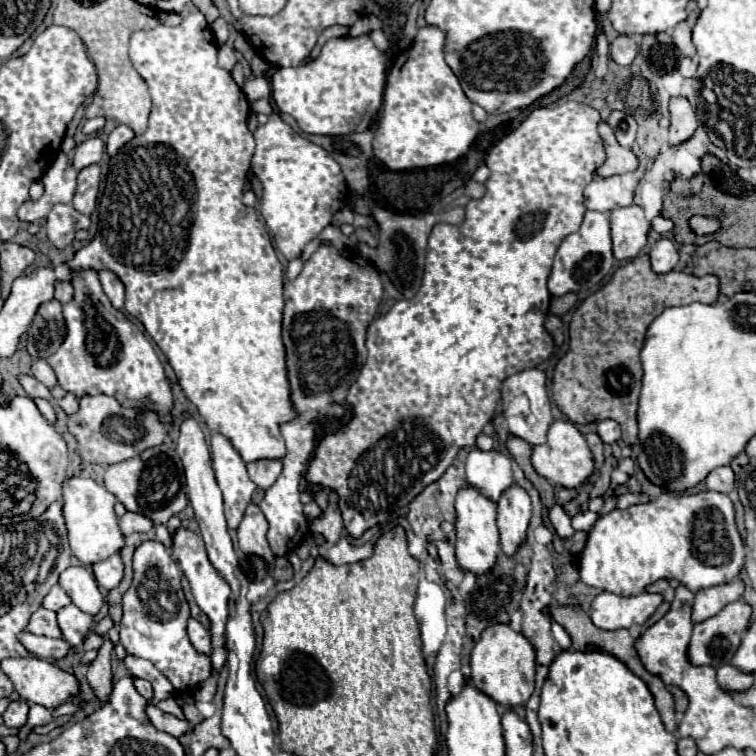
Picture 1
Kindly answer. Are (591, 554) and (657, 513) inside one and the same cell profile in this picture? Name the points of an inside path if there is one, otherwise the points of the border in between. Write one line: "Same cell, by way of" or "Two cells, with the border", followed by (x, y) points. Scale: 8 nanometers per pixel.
Same cell, by way of (598, 538), (652, 529)

